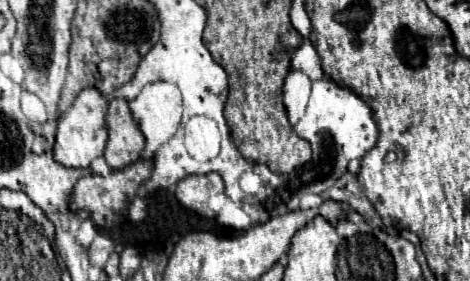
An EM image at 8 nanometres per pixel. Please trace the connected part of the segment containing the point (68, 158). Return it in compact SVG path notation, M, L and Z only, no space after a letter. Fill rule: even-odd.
M84 89L72 107L58 119L58 133L54 143L54 159L64 167L90 167L90 163L104 153L108 139L106 127L106 109L108 103L98 89Z

